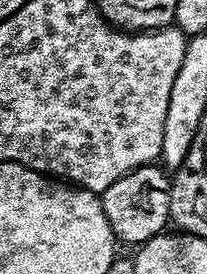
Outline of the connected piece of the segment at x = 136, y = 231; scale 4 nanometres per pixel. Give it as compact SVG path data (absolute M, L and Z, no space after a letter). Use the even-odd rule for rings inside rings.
M151 164L120 176L116 184L108 184L108 188L102 191L100 197L104 216L108 216L108 224L119 243L141 244L167 229L170 222L171 181L171 175L161 165Z

